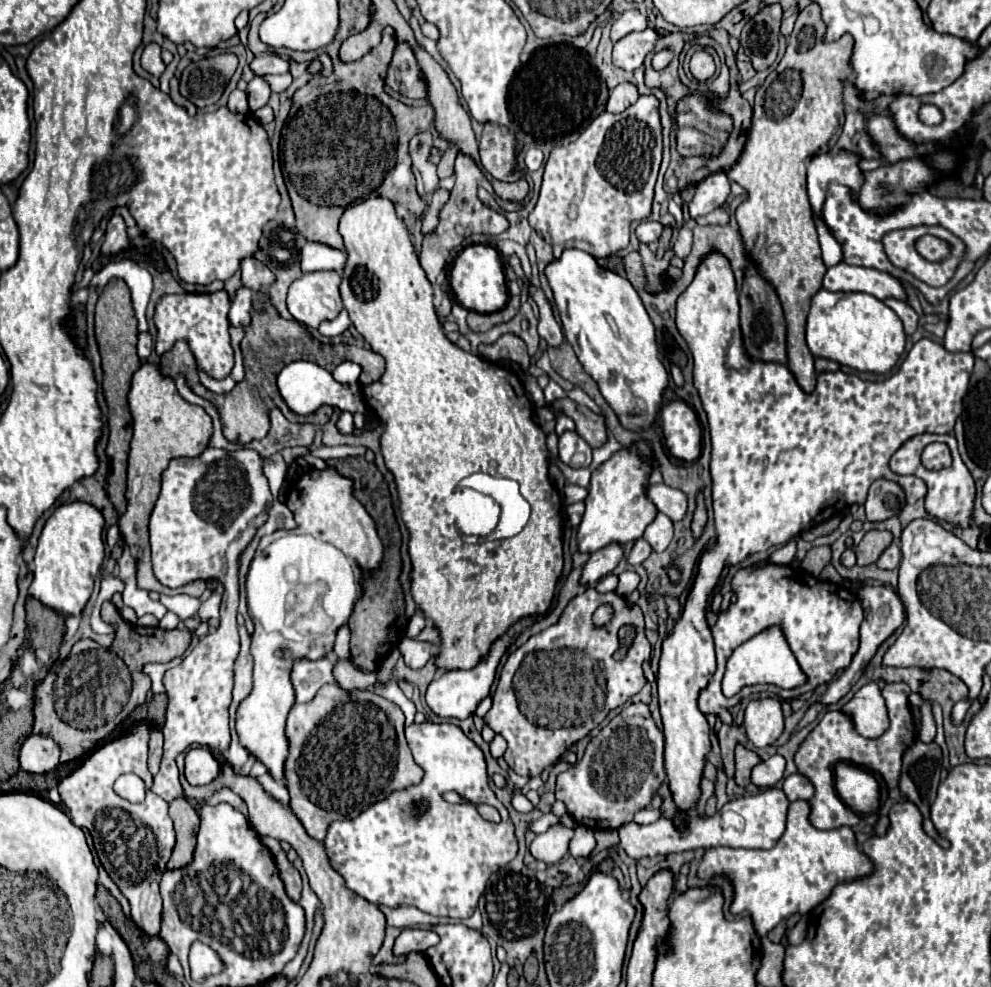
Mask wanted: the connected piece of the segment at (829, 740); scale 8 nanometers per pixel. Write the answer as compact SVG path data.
M904 682L896 684L886 684L882 688L882 698L886 700L888 716L890 716L890 728L876 740L864 738L856 732L852 718L842 712L842 710L830 710L824 714L824 718L814 726L814 730L804 738L804 742L798 746L794 754L794 764L798 768L798 774L808 778L814 786L814 796L810 798L810 822L820 828L820 830L830 830L830 828L840 828L840 826L856 826L860 822L858 814L848 808L836 794L834 790L834 766L838 762L852 762L860 768L868 768L874 774L882 778L888 790L896 788L900 782L902 774L902 756L906 748L910 748L916 740L916 728L908 704L908 694L910 688Z

